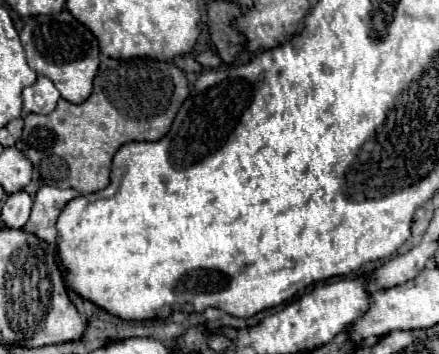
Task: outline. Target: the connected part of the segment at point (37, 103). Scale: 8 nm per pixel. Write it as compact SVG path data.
M38 76L36 84L24 88L22 100L24 100L24 108L22 108L24 114L30 114L30 112L50 114L56 108L56 102L60 100L60 92L56 90L50 78Z

